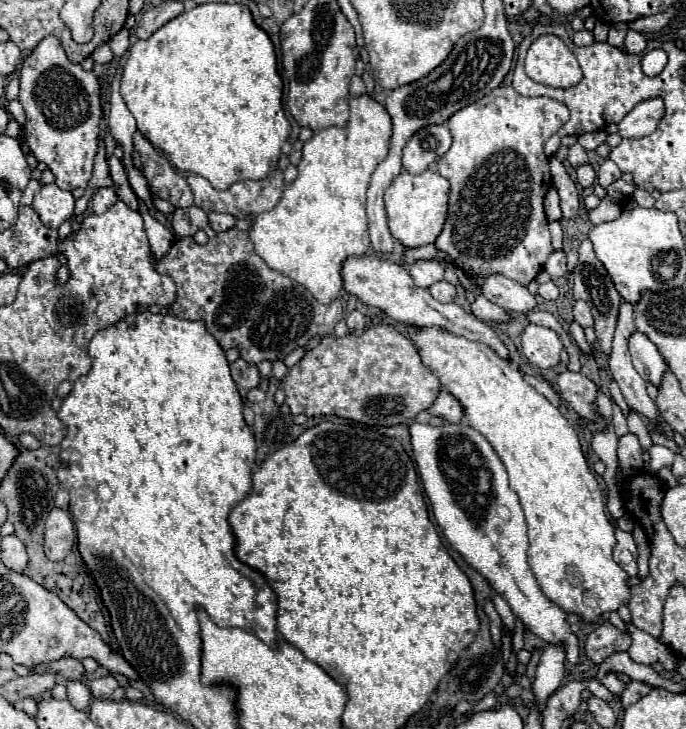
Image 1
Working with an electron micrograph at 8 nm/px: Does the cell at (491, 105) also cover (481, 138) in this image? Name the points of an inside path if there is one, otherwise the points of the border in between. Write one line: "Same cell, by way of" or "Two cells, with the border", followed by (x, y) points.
Same cell, by way of (487, 122)

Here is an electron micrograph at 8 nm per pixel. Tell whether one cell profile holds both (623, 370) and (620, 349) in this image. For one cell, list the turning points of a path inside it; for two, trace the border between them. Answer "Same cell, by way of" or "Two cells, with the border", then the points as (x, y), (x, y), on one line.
Same cell, by way of (621, 360)

